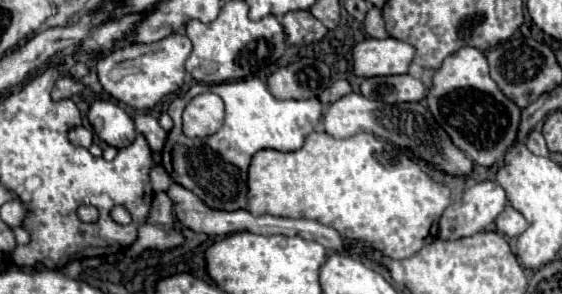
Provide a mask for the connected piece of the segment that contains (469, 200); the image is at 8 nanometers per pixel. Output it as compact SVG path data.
M493 180L469 186L461 200L453 202L443 212L439 222L439 238L455 240L485 230L503 212L505 202L505 190Z

